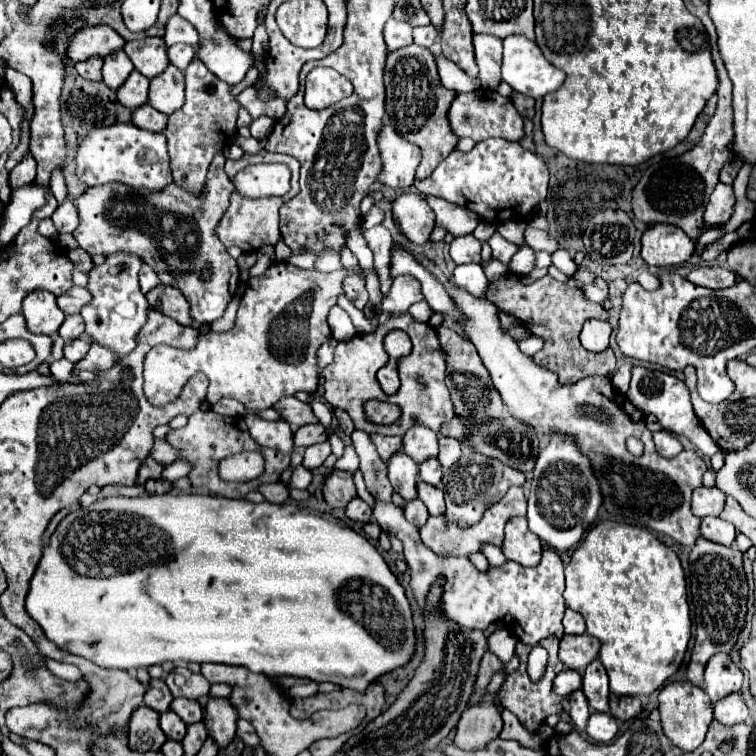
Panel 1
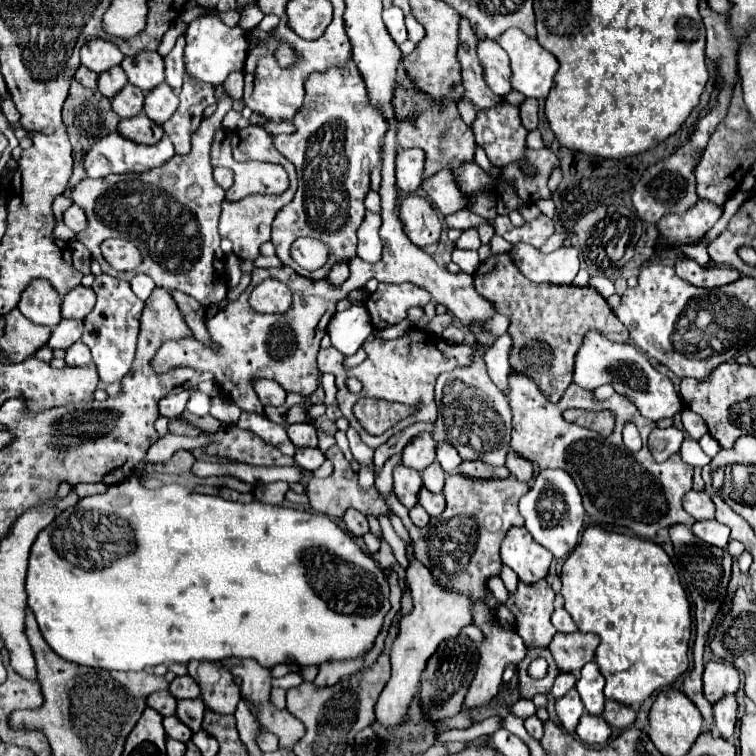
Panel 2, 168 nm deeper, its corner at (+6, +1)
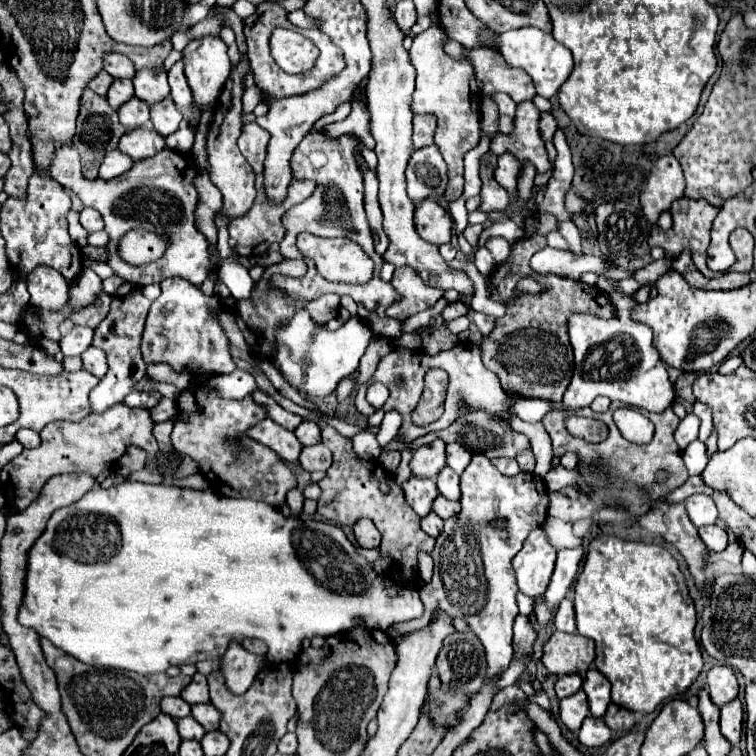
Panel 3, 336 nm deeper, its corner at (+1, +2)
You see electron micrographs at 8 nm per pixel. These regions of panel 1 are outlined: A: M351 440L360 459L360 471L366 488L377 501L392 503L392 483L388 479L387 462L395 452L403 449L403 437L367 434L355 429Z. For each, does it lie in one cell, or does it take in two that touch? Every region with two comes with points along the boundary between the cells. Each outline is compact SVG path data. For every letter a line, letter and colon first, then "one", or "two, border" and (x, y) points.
A: two, border (370, 435), (369, 437), (377, 453), (386, 462)

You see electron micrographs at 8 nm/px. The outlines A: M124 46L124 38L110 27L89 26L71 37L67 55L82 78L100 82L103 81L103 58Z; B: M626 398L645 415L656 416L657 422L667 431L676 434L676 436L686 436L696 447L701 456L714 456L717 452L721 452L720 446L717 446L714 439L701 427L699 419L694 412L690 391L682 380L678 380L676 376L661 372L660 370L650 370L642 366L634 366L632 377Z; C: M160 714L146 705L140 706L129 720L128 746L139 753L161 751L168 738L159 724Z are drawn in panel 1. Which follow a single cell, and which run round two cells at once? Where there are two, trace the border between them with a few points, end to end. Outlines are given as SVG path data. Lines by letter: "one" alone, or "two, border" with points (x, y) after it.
A: two, border (102, 59), (98, 56), (91, 56), (87, 60), (74, 64)
B: one
C: one

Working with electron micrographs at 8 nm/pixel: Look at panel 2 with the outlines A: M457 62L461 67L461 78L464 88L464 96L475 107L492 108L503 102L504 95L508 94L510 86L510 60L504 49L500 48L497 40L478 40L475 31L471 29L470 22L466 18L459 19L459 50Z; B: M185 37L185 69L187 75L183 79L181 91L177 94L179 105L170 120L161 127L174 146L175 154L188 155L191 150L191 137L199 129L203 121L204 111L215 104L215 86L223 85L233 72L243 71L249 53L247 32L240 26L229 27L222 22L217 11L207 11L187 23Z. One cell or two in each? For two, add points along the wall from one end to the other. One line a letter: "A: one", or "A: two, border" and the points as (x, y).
A: two, border (478, 40), (476, 42), (476, 55), (484, 81), (496, 95), (502, 98)
B: two, border (187, 75), (201, 80), (215, 85)

